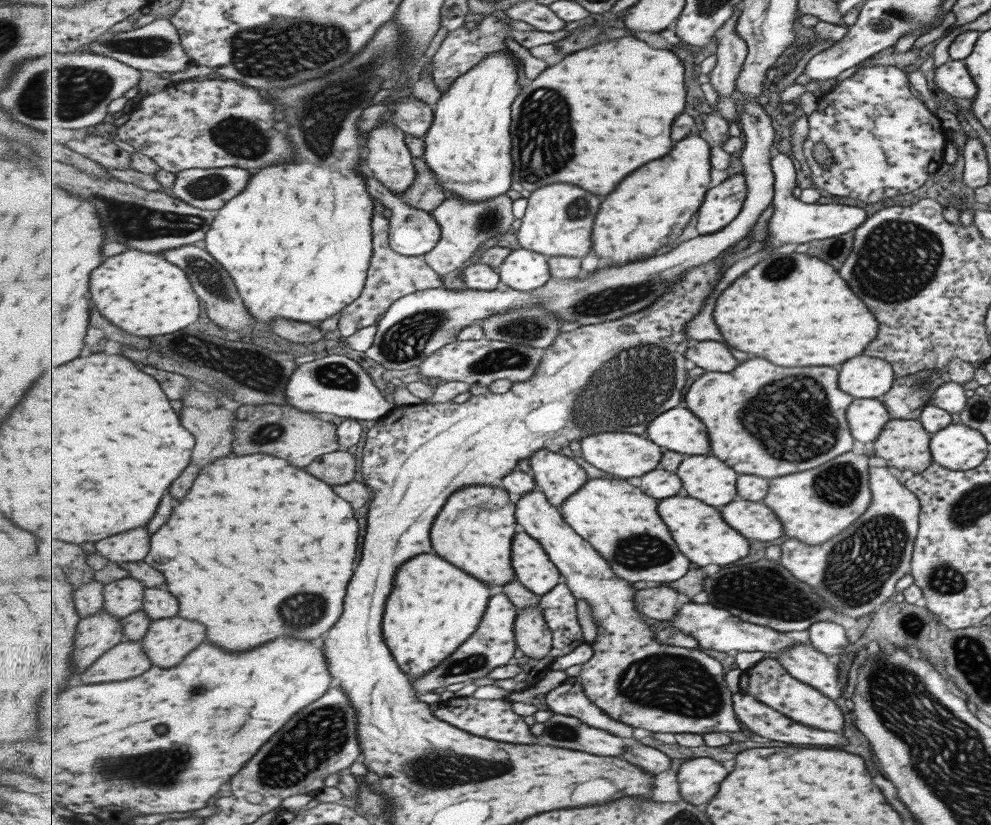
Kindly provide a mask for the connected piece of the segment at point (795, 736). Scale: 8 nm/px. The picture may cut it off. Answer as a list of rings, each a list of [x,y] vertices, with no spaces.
[[[741,690],[734,695],[733,702],[735,702],[735,710],[741,724],[747,726],[748,730],[753,730],[753,734],[779,740],[779,742],[789,742],[789,744],[805,744],[805,746],[845,746],[847,744],[847,740],[839,732],[825,732],[825,730],[809,728]]]

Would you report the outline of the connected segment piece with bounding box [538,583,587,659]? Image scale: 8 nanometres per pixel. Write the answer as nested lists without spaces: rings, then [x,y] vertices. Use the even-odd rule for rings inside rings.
[[[559,583],[551,592],[547,592],[545,596],[540,596],[539,604],[543,608],[542,612],[545,620],[547,620],[551,634],[553,634],[553,648],[549,655],[554,658],[571,654],[582,643],[587,642],[584,638],[583,626],[578,618],[577,599],[574,598],[572,591],[566,584]]]

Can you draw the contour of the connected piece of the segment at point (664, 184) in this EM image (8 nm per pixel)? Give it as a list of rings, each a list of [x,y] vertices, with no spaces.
[[[696,134],[677,142],[677,150],[673,150],[669,158],[651,162],[649,166],[643,166],[641,170],[637,170],[637,174],[631,174],[629,178],[625,178],[625,182],[621,182],[621,186],[613,194],[609,194],[609,198],[605,200],[605,206],[601,204],[601,212],[593,226],[595,228],[593,251],[601,259],[601,264],[621,266],[642,261],[655,256],[655,250],[675,244],[675,240],[683,234],[683,230],[687,228],[695,212],[700,211],[700,207],[704,205],[709,182],[711,182],[711,144],[706,135],[697,136]]]

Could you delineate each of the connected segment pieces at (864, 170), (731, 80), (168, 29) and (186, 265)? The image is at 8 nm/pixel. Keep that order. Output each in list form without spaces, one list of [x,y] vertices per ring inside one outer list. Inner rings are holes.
[[[869,66],[858,69],[816,99],[817,108],[808,115],[809,139],[804,147],[810,180],[815,188],[825,195],[852,198],[854,203],[866,205],[890,199],[896,194],[906,195],[919,188],[929,174],[935,173],[942,164],[943,149],[947,143],[944,128],[935,114],[912,96],[907,83],[907,74],[899,67]],[[818,142],[831,152],[832,163],[828,168],[819,166],[811,156],[812,147]]]
[[[742,5],[735,8],[733,18],[725,22],[725,26],[721,26],[715,34],[717,63],[710,74],[710,84],[719,95],[716,112],[725,120],[729,120],[729,123],[740,120],[733,92],[738,90],[736,81],[741,76],[743,64],[748,56],[748,44],[737,34],[737,21],[741,13]]]
[[[155,19],[153,22],[133,28],[131,31],[105,33],[97,38],[97,41],[89,43],[85,47],[85,52],[103,54],[129,66],[137,67],[138,70],[151,71],[156,74],[181,72],[191,66],[192,62],[181,44],[178,30],[169,19]]]
[[[185,245],[177,248],[171,248],[164,250],[163,258],[167,258],[169,262],[181,266],[189,278],[193,278],[193,288],[197,290],[197,294],[201,294],[201,300],[205,302],[207,310],[209,310],[209,316],[221,324],[225,330],[229,332],[240,332],[240,330],[246,330],[247,326],[253,328],[257,320],[251,316],[249,308],[245,306],[241,294],[239,294],[239,288],[235,284],[235,280],[228,270],[205,248],[199,248],[199,245]]]

